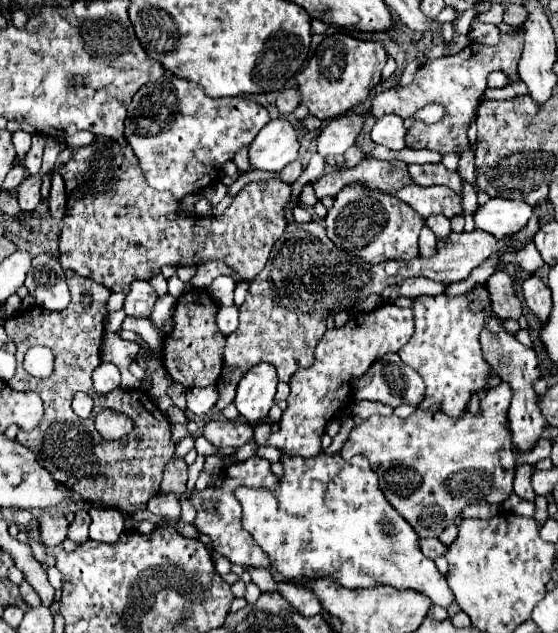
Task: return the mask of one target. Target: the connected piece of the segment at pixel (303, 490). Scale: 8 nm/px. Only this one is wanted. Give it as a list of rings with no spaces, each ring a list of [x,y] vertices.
[[[282,453],[282,463],[284,477],[280,479],[280,487],[276,491],[250,487],[236,489],[236,499],[242,505],[242,527],[270,555],[272,575],[276,581],[292,581],[302,577],[330,577],[348,589],[374,585],[414,589],[426,595],[432,605],[440,605],[444,609],[456,603],[452,599],[452,591],[446,585],[444,575],[436,569],[434,561],[420,551],[416,531],[384,499],[378,487],[378,477],[364,457],[356,455],[352,457],[352,463],[348,463],[338,453],[320,453],[310,459]]]

